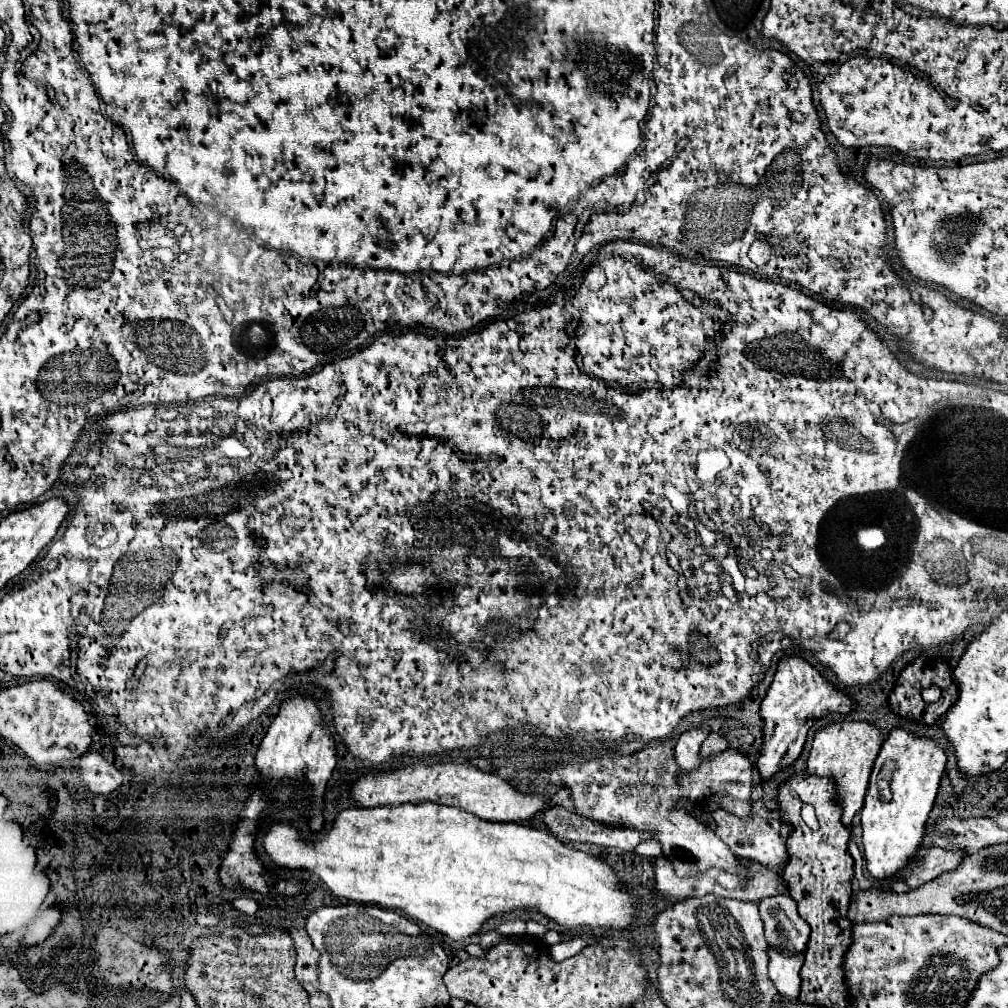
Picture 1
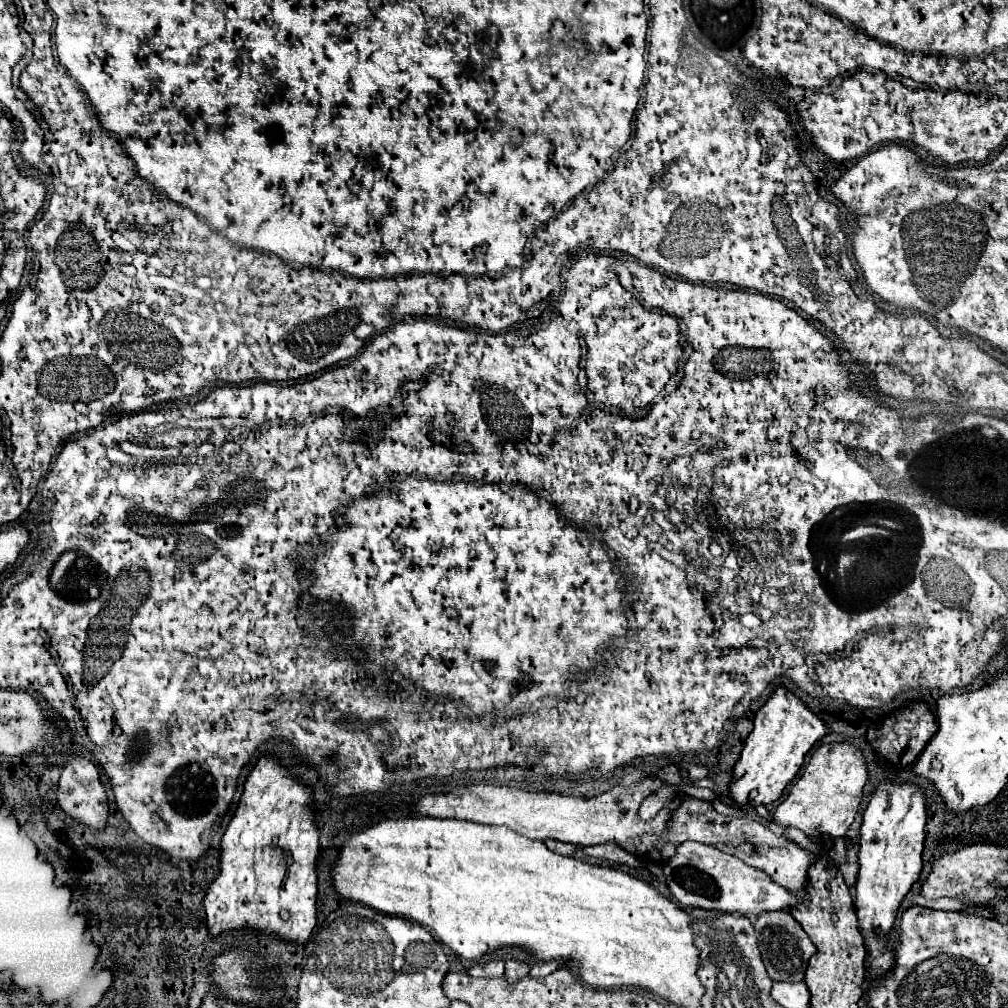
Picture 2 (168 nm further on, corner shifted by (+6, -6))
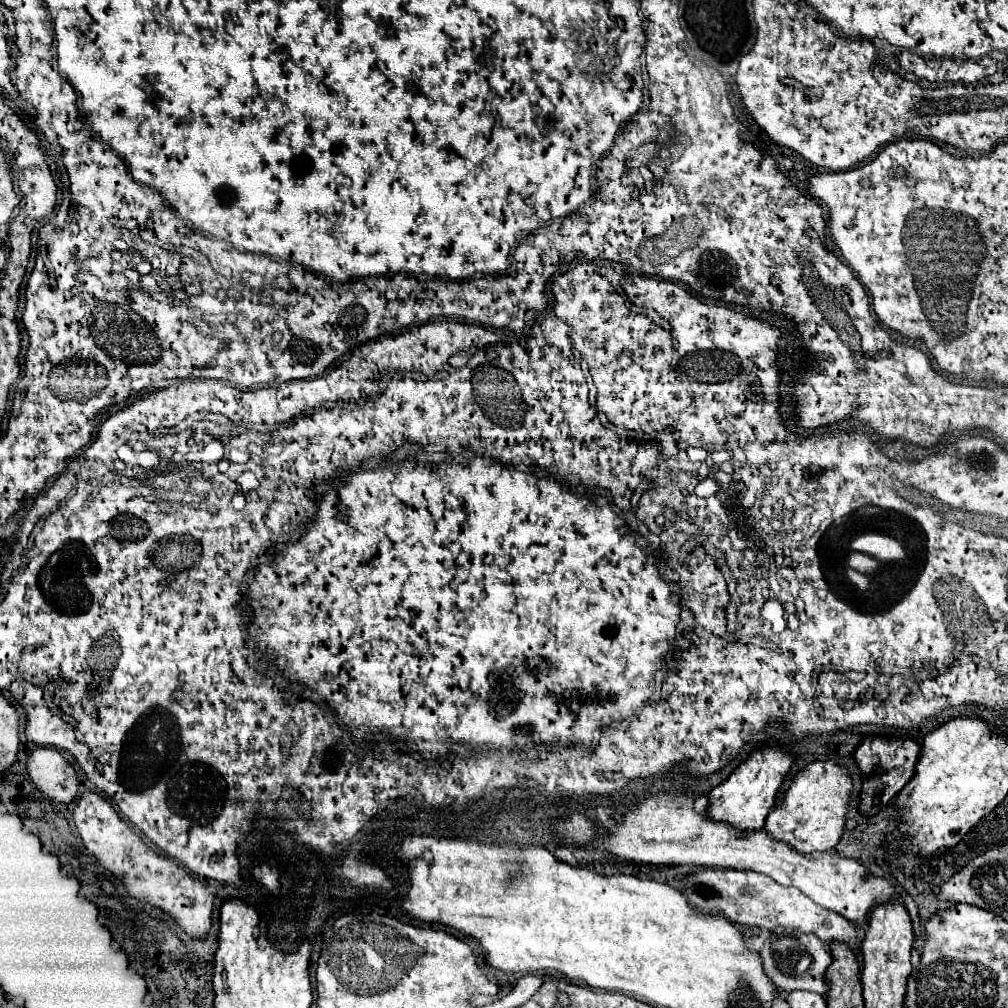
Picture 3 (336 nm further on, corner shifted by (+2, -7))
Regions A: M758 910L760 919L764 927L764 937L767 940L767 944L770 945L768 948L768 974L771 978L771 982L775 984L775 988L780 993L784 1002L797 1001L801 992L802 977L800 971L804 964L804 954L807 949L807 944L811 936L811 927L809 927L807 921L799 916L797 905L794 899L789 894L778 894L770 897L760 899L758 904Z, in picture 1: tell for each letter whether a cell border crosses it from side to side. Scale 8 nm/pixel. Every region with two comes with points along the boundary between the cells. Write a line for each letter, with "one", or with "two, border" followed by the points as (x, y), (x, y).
A: two, border (770, 947), (772, 946), (783, 955), (799, 954), (802, 957)

